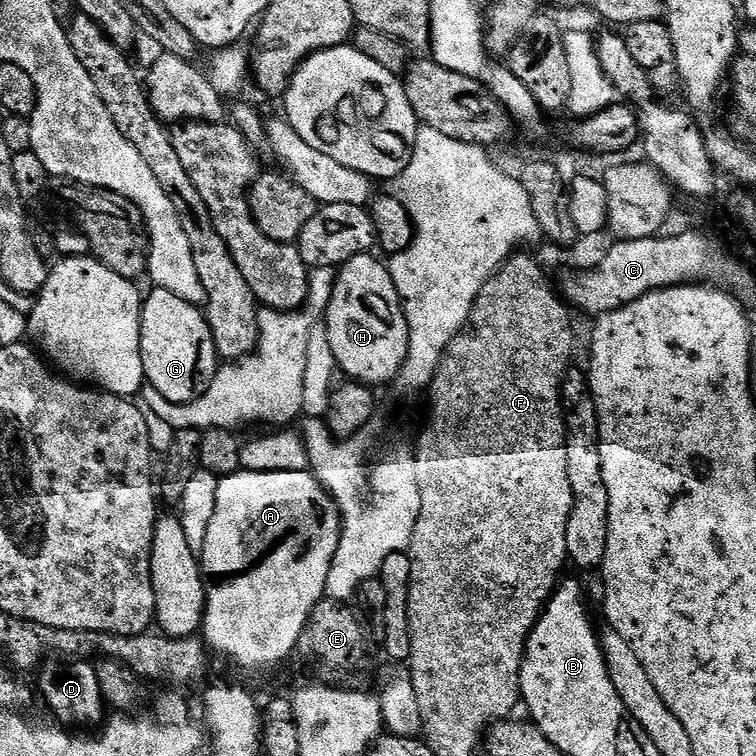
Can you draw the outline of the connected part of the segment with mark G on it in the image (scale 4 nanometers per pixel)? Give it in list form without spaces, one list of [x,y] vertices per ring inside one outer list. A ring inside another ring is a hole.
[[[159,286],[143,297],[140,310],[140,349],[142,350],[142,366],[147,383],[162,394],[162,398],[170,398],[170,402],[189,404],[210,386],[218,367],[218,357],[214,338],[210,334],[208,320],[197,305],[188,300],[178,298],[178,294],[170,294],[170,290]]]

